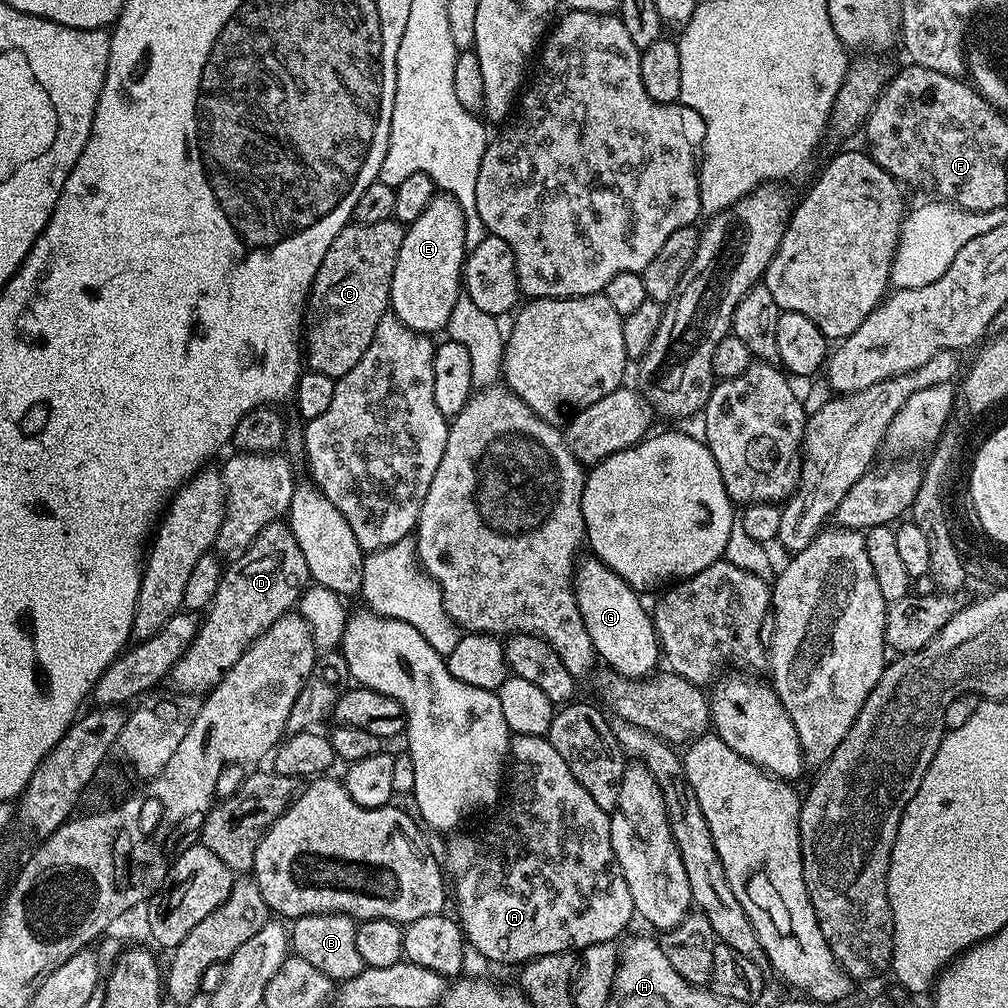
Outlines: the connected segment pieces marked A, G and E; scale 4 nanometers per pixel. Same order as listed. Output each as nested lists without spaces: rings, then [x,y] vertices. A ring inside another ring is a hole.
[[[513,735],[510,740],[510,771],[506,776],[506,795],[499,805],[500,813],[488,824],[488,829],[481,836],[456,836],[445,850],[446,872],[450,877],[450,888],[456,891],[456,912],[460,929],[464,931],[467,943],[486,957],[493,965],[516,964],[523,966],[535,956],[558,956],[571,953],[571,948],[583,950],[595,944],[606,944],[615,941],[615,936],[623,937],[629,931],[628,923],[634,920],[636,907],[630,898],[630,886],[626,886],[626,878],[622,878],[622,870],[614,858],[614,850],[610,846],[610,816],[594,803],[594,798],[578,786],[578,778],[570,774],[570,766],[562,762],[558,750],[547,738],[542,736]]]
[[[595,558],[587,559],[577,563],[572,589],[597,657],[605,660],[611,671],[631,680],[643,680],[653,675],[658,668],[656,663],[661,663],[662,649],[649,609],[644,609],[643,602],[636,597],[639,596],[637,589],[618,578],[610,566]]]
[[[437,194],[416,221],[407,225],[402,238],[388,295],[391,315],[415,332],[443,333],[450,322],[450,310],[454,310],[454,302],[462,294],[465,255],[466,222],[462,206],[453,196]]]

